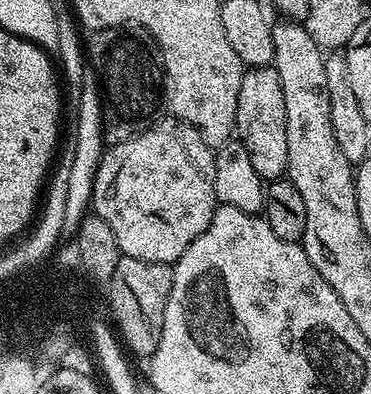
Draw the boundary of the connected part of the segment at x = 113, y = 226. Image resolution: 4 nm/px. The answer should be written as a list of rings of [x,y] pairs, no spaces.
[[[157,119],[126,142],[111,145],[105,151],[94,178],[92,208],[96,214],[106,219],[107,226],[114,232],[114,238],[118,238],[118,246],[123,255],[142,258],[146,262],[175,265],[186,246],[190,246],[198,234],[208,229],[218,201],[214,190],[213,149],[208,147],[194,126],[185,124],[183,120],[167,119]]]

